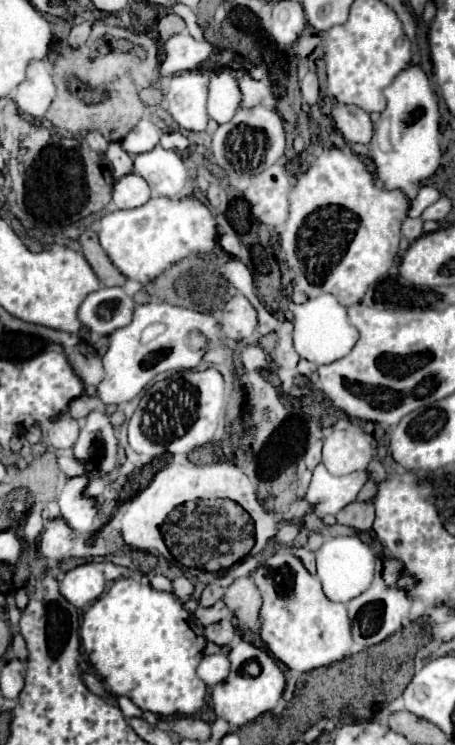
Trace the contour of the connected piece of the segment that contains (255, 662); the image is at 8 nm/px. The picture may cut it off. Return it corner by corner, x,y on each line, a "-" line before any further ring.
238,639
232,645
232,651
228,655
232,667
230,675
224,679
224,683
218,683
212,691
212,701
214,701
214,713
222,719
226,719
234,727
242,727
248,721
254,721
266,711
274,711
276,705
280,703
286,687
286,677
284,671
280,669
280,663
270,657
266,651
258,649
256,645

